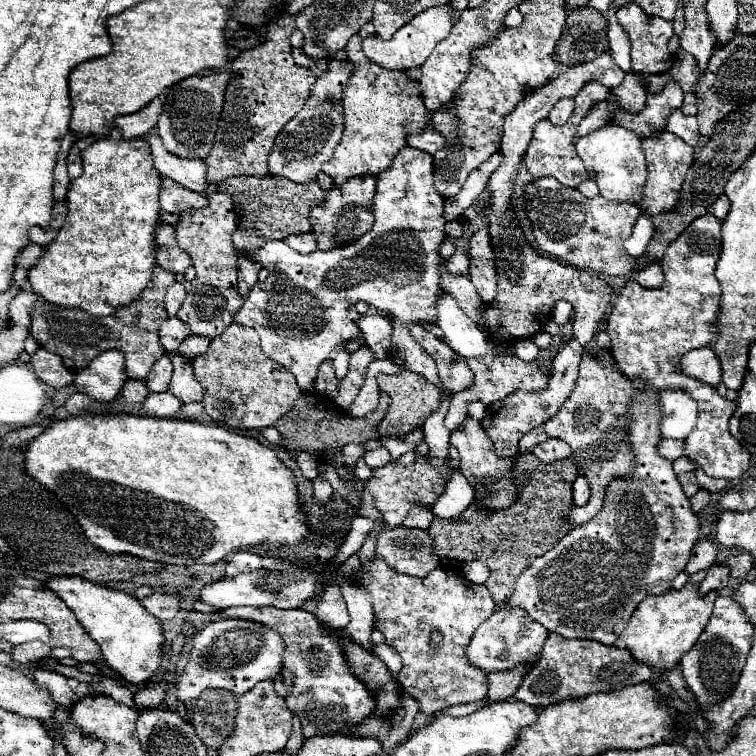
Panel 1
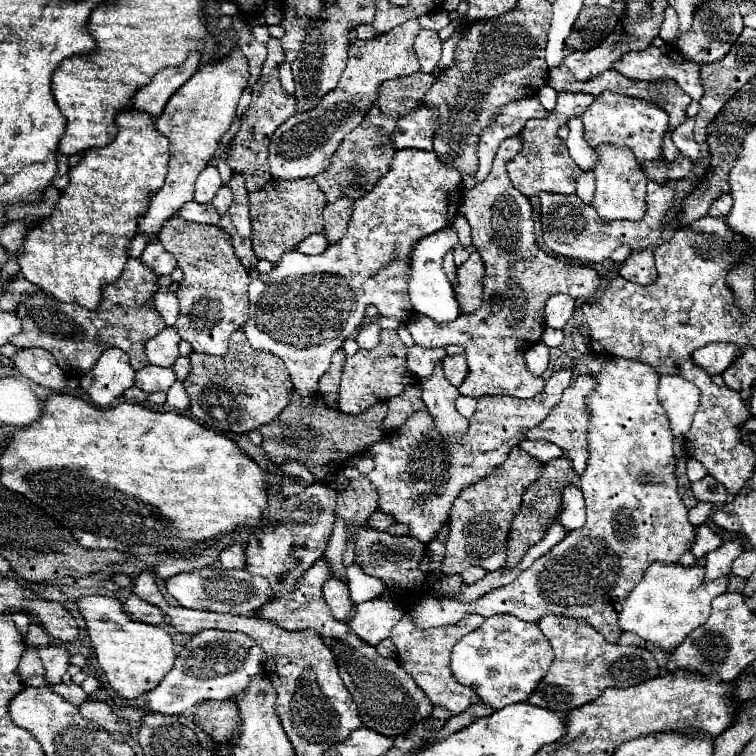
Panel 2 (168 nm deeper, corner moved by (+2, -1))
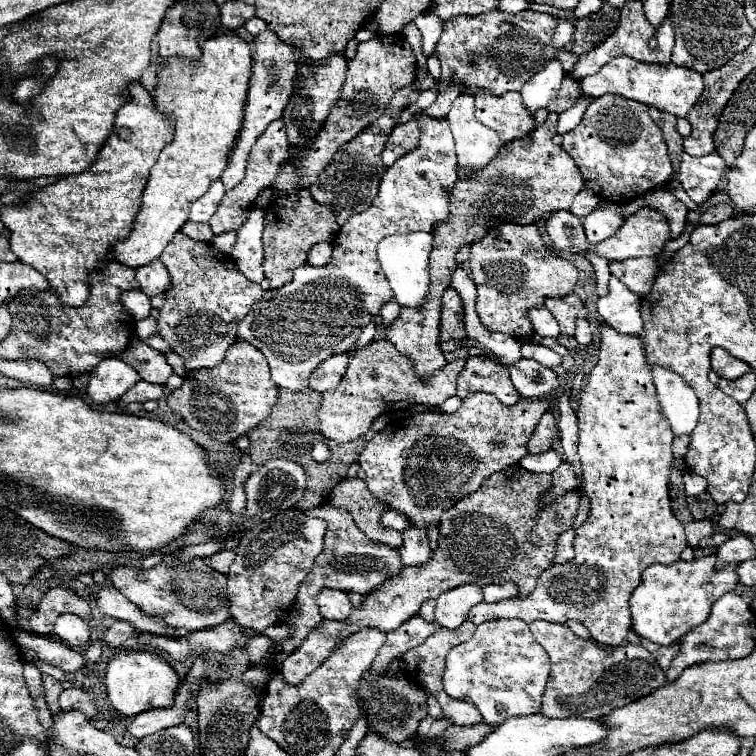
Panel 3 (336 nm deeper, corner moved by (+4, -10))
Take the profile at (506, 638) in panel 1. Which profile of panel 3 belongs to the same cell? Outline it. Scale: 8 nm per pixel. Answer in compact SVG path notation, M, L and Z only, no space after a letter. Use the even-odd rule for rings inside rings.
M492 620L480 624L468 642L448 652L444 690L456 700L474 704L486 724L498 726L510 716L540 712L540 698L548 682L548 674L548 654L534 640L526 622Z

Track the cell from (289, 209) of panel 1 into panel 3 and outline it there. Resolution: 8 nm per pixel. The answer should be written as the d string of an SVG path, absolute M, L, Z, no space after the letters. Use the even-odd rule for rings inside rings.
M304 188L298 194L298 204L294 208L280 206L276 200L272 200L266 206L264 216L264 274L270 282L270 288L280 288L286 282L292 280L292 270L306 264L306 256L310 248L318 242L334 242L340 226L336 224L336 216L330 206L314 202L310 192Z

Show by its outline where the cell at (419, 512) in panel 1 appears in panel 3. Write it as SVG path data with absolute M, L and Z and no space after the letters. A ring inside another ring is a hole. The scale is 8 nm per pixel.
M346 478L338 482L330 494L330 504L348 510L356 526L374 542L382 542L392 548L402 546L402 534L380 524L380 516L388 510L388 506L386 502L380 502L378 498L374 498L374 494L370 494L364 480Z

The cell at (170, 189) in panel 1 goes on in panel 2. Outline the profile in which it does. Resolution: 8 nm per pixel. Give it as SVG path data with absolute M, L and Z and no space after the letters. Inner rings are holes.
M190 201L190 205L184 205L184 209L180 209L180 215L186 221L196 221L206 225L216 225L220 221L220 215L212 205L198 205L194 201Z

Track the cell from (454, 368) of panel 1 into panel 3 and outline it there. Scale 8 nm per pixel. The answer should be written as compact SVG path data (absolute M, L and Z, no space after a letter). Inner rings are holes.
M374 340L364 350L350 354L348 370L340 386L332 392L322 394L322 408L318 412L320 432L336 442L350 442L364 436L374 418L380 414L392 414L398 410L408 410L414 404L442 404L446 398L456 394L456 378L464 370L466 360L458 358L440 368L426 384L414 374L412 362L402 356L392 342Z

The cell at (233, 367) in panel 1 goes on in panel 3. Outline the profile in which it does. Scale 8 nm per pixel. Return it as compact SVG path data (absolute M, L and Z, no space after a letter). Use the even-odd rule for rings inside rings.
M234 342L222 364L188 374L184 384L170 392L168 406L180 414L190 428L206 432L220 442L234 442L268 418L276 398L278 386L270 378L264 354L246 342Z

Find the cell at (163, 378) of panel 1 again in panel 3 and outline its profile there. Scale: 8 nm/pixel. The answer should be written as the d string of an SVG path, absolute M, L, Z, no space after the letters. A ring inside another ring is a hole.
M140 380L132 390L124 394L124 402L146 402L146 400L158 400L164 396L164 386L156 386L150 382Z

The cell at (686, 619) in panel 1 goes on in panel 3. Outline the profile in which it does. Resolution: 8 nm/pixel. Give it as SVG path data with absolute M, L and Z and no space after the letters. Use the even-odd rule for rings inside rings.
M706 556L706 558L698 558L698 560L678 560L676 564L664 566L664 564L652 564L644 570L642 574L642 582L640 586L632 592L630 596L630 614L632 614L632 630L640 636L646 638L650 642L656 642L660 646L670 646L674 642L678 642L686 632L690 632L692 628L700 626L708 616L710 616L710 608L712 604L724 596L726 592L732 592L734 586L738 584L738 576L736 576L736 564L728 564L722 570L716 570L716 556Z

